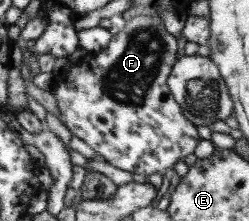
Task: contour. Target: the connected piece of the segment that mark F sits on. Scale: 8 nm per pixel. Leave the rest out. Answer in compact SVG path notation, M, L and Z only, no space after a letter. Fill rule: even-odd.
M135 16L125 21L124 27L118 31L99 53L91 55L91 62L79 63L66 67L55 74L50 89L55 98L59 113L57 119L75 137L79 137L101 159L109 164L141 175L173 172L177 161L193 153L195 146L201 140L195 126L183 117L181 108L175 103L167 87L166 81L171 66L175 63L177 43L163 27L158 17Z

